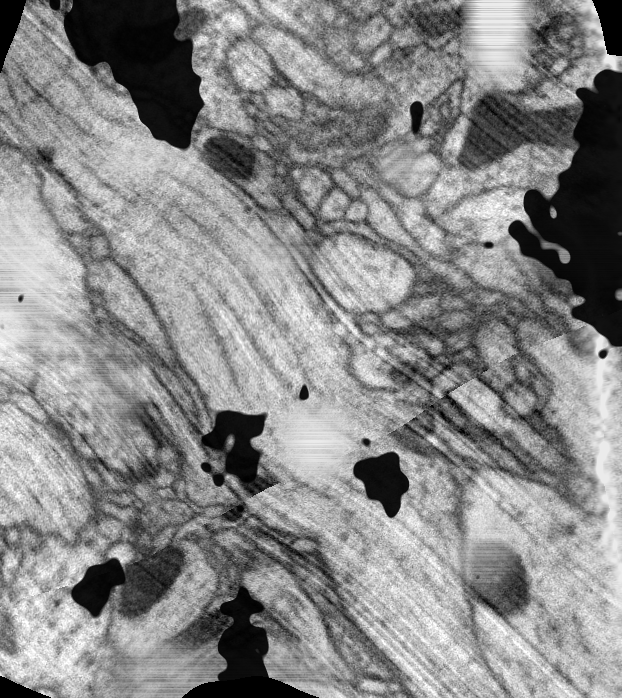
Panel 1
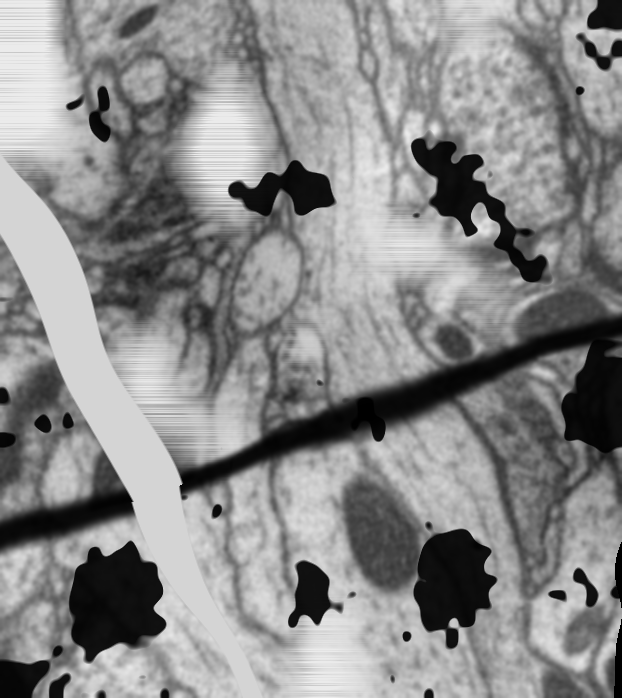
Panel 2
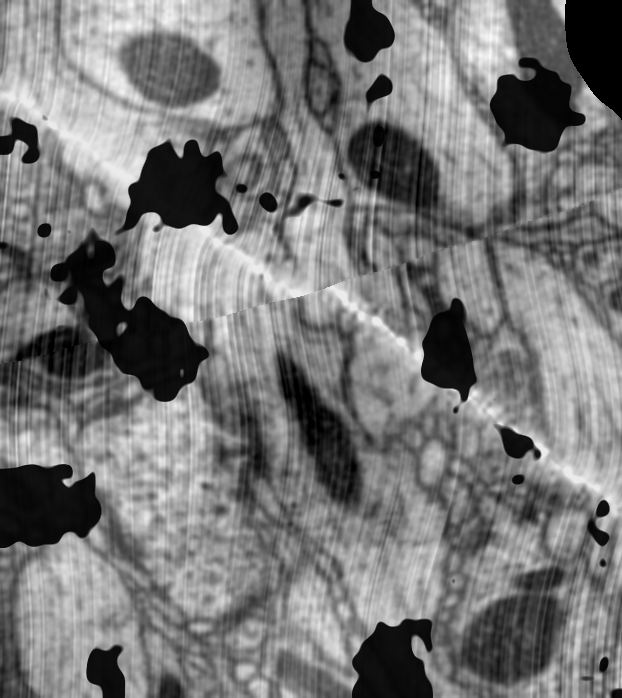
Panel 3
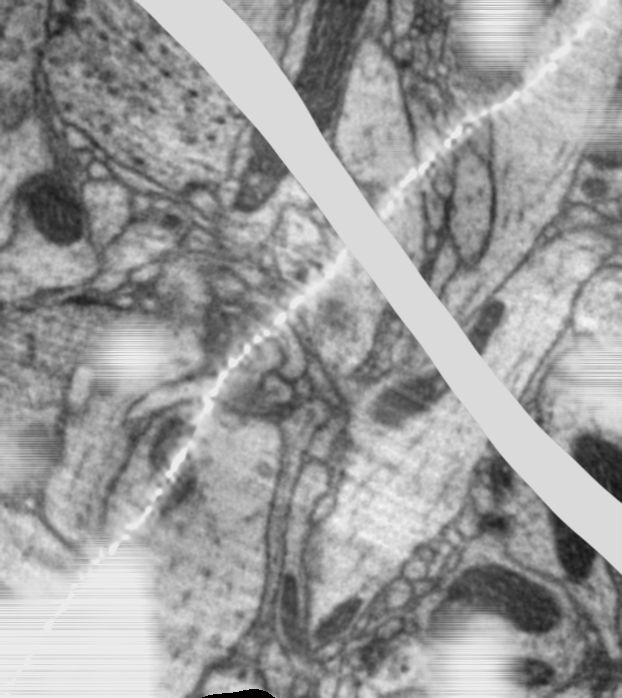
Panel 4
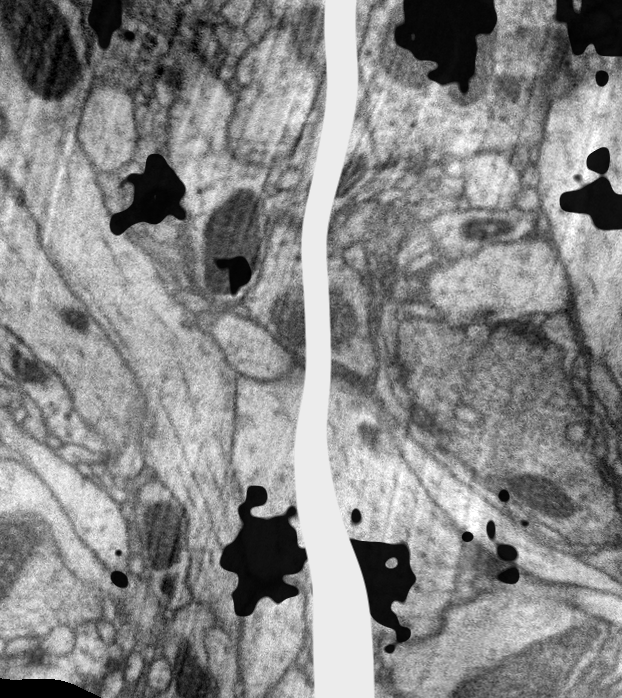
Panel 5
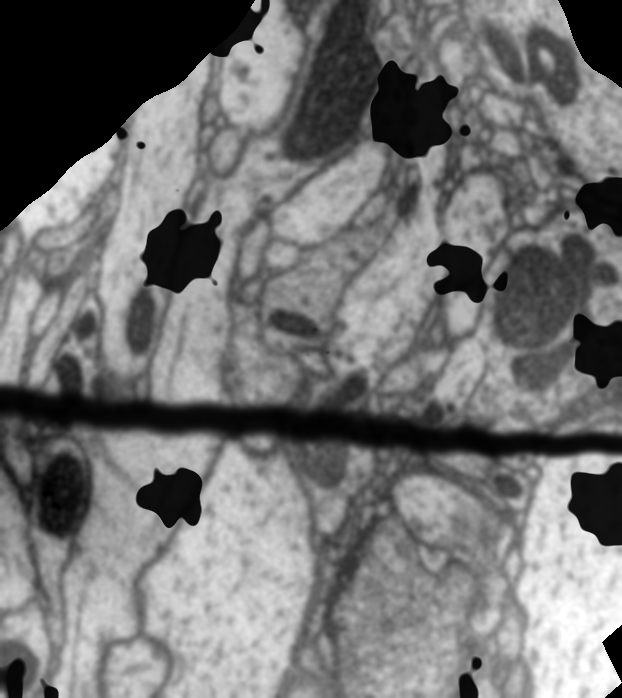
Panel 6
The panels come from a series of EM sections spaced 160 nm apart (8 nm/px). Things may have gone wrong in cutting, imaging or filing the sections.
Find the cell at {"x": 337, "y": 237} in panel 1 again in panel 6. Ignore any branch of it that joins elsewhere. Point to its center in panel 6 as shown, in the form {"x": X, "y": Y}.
{"x": 474, "y": 221}

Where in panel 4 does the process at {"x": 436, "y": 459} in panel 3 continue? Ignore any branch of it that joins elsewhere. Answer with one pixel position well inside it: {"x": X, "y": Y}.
{"x": 404, "y": 7}

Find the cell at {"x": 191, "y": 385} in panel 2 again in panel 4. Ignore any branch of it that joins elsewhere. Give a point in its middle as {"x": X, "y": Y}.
{"x": 446, "y": 261}

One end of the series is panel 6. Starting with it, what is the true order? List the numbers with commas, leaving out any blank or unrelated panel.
6, 5, 4, 3, 2, 1

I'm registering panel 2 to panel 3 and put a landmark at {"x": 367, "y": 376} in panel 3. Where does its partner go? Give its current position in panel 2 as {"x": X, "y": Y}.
{"x": 294, "y": 262}

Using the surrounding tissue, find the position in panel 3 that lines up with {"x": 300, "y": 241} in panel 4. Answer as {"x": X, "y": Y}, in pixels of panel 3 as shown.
{"x": 312, "y": 304}

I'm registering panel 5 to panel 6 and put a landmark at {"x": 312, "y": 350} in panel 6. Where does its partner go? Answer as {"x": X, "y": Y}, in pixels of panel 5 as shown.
{"x": 192, "y": 206}

